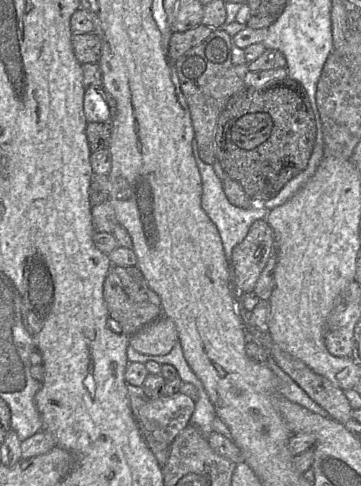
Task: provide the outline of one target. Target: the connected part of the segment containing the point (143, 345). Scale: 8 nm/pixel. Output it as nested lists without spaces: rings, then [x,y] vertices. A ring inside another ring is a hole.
[[[161,316],[130,337],[129,345],[142,354],[162,356],[168,354],[178,341],[174,322]]]

